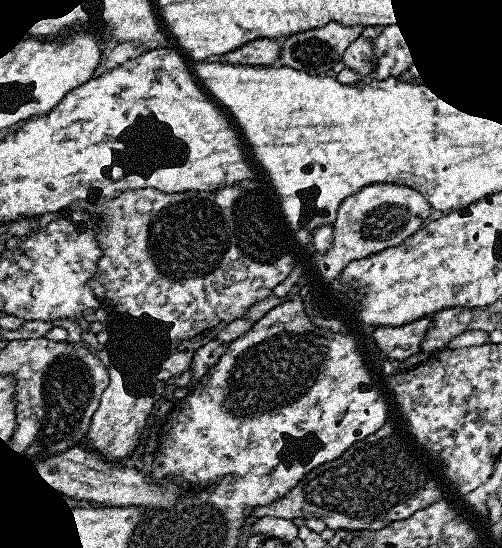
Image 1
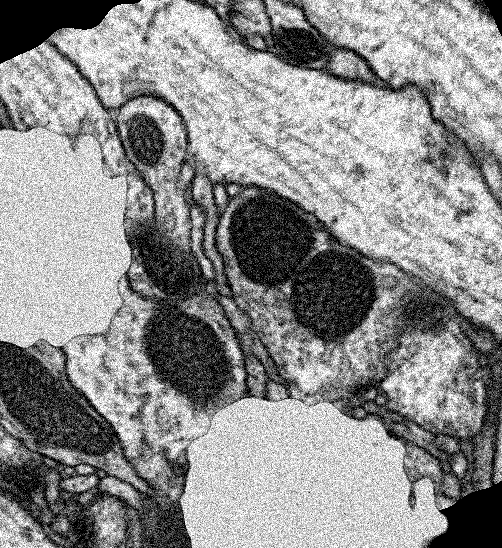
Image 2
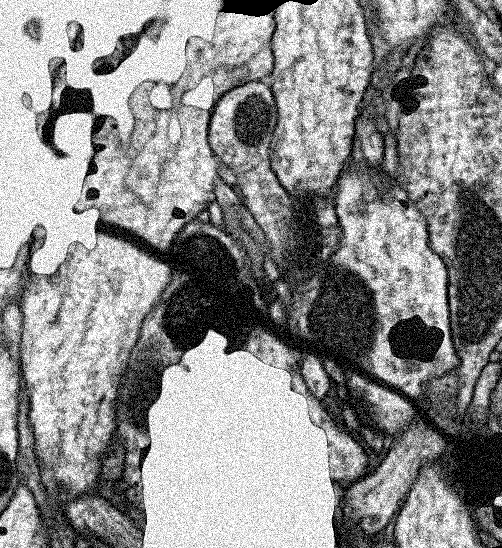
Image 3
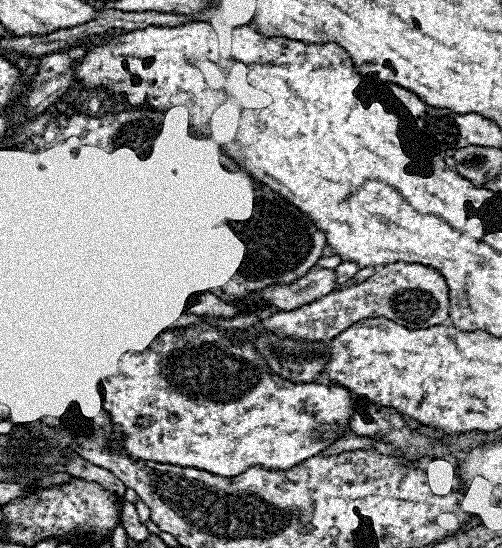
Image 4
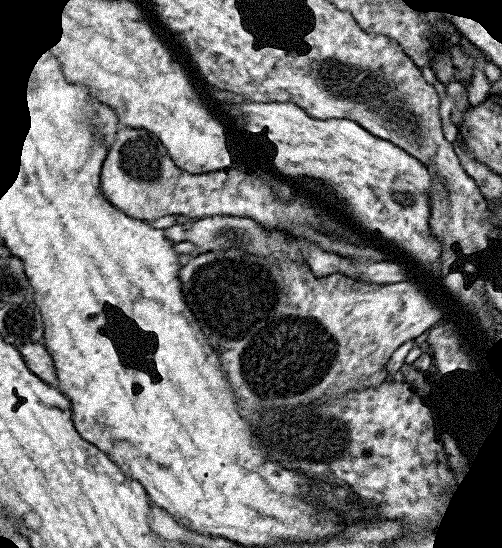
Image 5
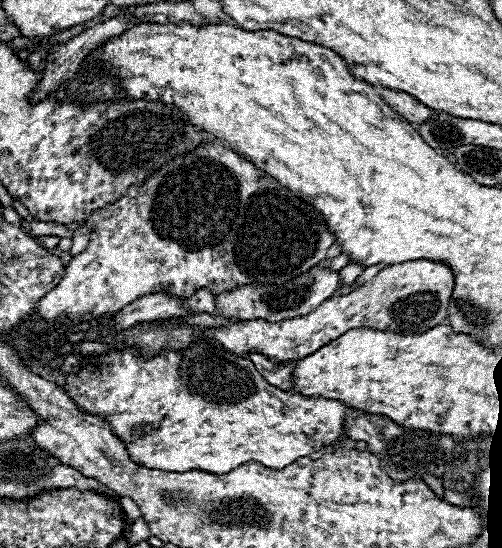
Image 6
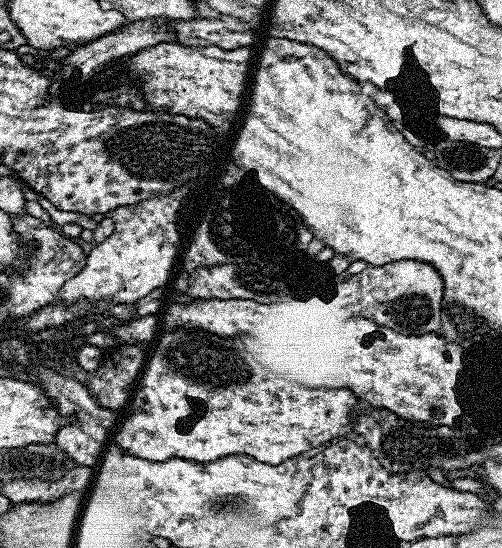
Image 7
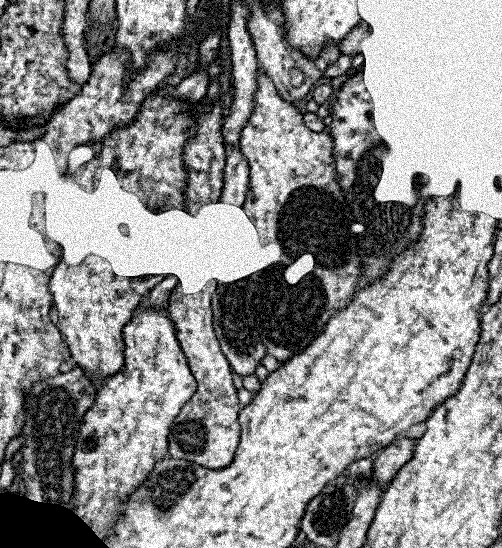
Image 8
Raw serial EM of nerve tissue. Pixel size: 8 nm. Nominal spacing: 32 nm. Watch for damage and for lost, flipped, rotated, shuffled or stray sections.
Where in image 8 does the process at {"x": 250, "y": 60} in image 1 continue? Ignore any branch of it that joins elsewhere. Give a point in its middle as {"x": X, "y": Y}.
{"x": 389, "y": 462}

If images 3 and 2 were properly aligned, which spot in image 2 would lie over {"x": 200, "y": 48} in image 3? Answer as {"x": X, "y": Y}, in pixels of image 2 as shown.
{"x": 143, "y": 39}

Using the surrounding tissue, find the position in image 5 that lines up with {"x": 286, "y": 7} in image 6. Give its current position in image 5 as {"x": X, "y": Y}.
{"x": 99, "y": 485}

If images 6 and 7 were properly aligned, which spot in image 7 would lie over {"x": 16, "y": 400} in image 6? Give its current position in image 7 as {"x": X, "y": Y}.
{"x": 37, "y": 398}

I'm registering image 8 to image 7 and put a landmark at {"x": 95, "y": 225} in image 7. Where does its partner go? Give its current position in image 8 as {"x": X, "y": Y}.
{"x": 321, "y": 115}

